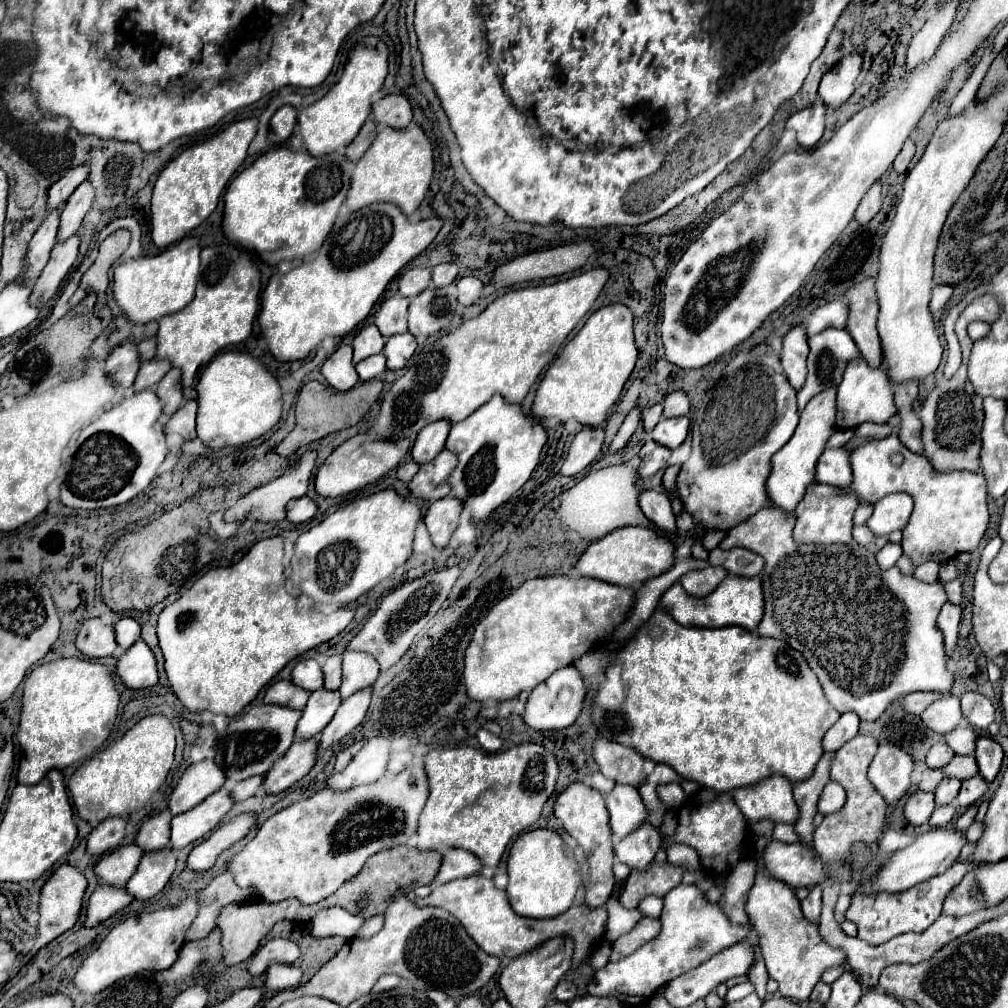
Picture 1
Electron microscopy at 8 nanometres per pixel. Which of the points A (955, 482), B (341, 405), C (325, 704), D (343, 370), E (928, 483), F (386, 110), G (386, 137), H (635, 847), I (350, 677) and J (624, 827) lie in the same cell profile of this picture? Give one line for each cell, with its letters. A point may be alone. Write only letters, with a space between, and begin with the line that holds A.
A E
B
C
D
F
G
H
I
J

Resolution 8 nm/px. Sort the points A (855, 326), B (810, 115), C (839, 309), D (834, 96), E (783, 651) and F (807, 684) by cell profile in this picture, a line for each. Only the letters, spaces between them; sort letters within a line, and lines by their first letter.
A
B
C
D
E F

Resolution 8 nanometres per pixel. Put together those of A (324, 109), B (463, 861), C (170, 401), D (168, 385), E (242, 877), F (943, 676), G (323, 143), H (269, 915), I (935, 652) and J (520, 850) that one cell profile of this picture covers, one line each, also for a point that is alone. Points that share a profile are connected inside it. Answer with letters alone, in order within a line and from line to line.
A G
B
C D
E
F I
H
J

